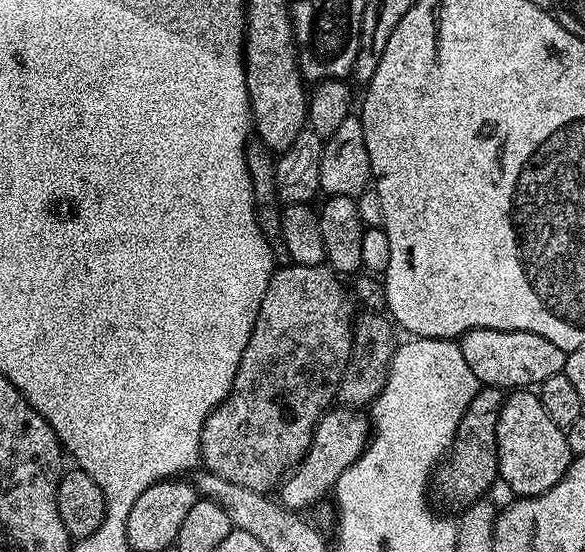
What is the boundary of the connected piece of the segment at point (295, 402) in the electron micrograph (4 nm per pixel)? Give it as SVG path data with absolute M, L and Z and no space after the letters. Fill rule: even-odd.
M284 264L273 269L266 296L262 296L262 308L258 308L252 335L246 344L246 352L242 352L234 384L210 412L202 428L200 460L203 469L214 472L222 480L242 484L242 488L272 492L303 458L316 421L337 397L352 351L352 302L339 281L343 282L336 271L324 264Z

